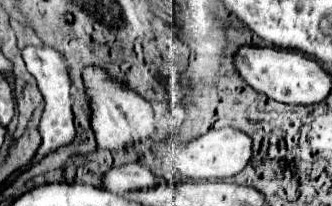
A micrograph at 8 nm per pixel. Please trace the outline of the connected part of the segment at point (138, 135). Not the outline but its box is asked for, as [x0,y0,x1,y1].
[84,67,156,151]

